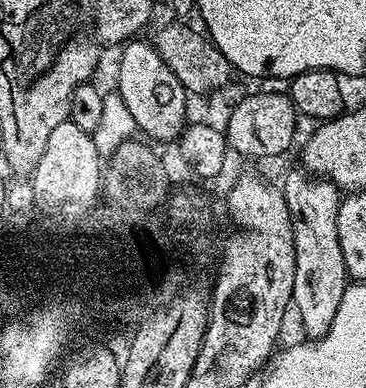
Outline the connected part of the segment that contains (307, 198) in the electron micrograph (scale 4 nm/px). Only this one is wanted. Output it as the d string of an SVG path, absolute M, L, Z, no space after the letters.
M297 168L280 185L281 196L288 203L296 247L296 273L292 279L290 300L293 308L298 308L298 321L307 333L305 336L317 339L332 327L348 284L344 254L340 251L340 235L336 235L340 190L330 181L308 175L305 168Z

